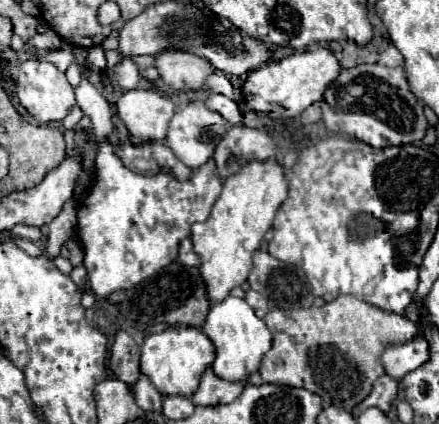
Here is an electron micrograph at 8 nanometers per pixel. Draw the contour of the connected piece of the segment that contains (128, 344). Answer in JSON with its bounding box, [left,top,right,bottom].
[109,330,141,384]

